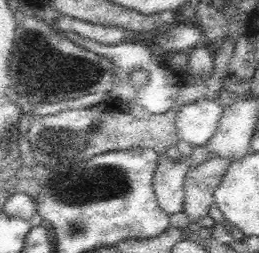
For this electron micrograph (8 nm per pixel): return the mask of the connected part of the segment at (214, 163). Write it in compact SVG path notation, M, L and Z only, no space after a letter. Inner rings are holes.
M213 154L209 160L199 164L197 168L189 169L184 178L185 200L182 212L187 215L190 223L196 223L208 216L214 204L214 190L219 186L231 163L231 160Z

